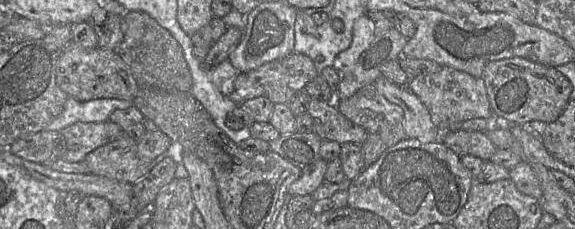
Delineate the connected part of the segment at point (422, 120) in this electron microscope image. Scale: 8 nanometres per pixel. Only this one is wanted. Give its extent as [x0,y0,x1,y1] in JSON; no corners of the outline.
[373,75,441,143]

